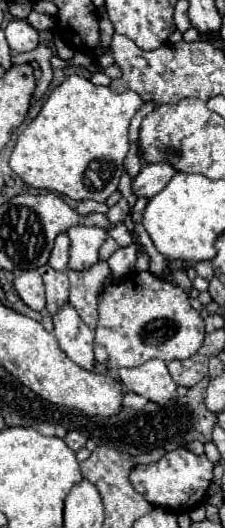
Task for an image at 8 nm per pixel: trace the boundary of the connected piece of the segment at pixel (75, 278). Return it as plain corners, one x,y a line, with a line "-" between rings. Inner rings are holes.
105,261
95,263
83,271
69,271
69,303
79,313
89,329
97,327
97,297
101,295
103,287
119,283
119,277
111,275
111,269

